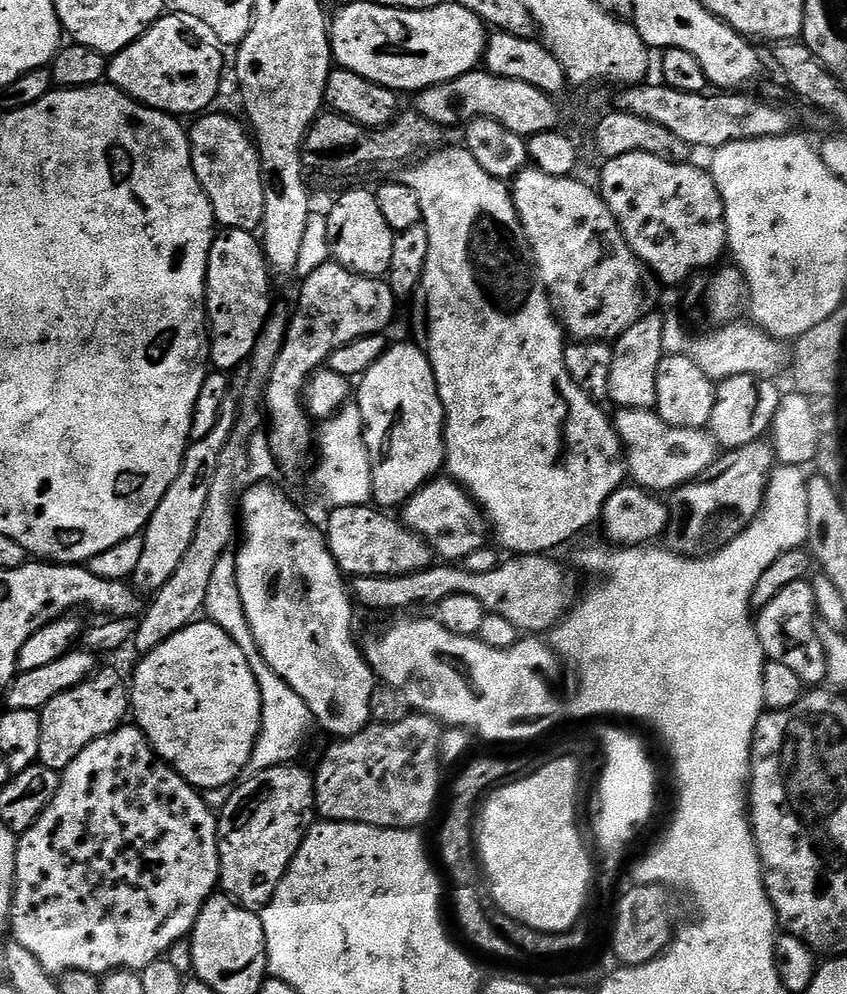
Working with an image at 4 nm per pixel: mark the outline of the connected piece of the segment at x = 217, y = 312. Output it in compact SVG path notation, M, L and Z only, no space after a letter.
M225 228L212 241L204 303L210 333L208 355L213 369L231 373L240 363L251 361L254 346L274 307L271 279L264 245L253 233Z

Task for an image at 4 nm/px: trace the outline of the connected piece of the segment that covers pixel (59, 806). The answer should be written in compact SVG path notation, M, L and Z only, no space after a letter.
M121 726L110 734L90 742L90 746L86 746L86 750L82 750L82 754L78 754L78 758L74 758L74 762L70 762L70 766L64 768L58 794L54 794L50 806L46 806L38 822L34 822L30 830L19 833L16 841L18 858L10 921L11 939L26 946L26 950L30 950L30 954L34 954L38 962L42 962L44 969L53 974L89 972L103 978L109 972L143 970L161 959L176 942L185 939L191 933L202 906L217 891L220 882L217 823L217 813L204 801L203 795L191 784L187 784L170 765L165 764L153 752L142 729Z

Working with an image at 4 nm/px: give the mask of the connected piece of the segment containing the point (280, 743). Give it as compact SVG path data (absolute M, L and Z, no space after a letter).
M221 566L214 570L214 578L210 578L210 590L206 594L204 612L211 623L226 630L226 634L234 638L234 646L238 646L238 650L246 654L246 662L250 662L250 670L254 670L254 678L258 682L262 698L262 722L247 771L255 774L285 762L299 761L299 756L303 754L304 747L312 736L312 728L314 729L312 711L310 706L306 706L306 702L302 702L300 695L272 669L270 662L262 658L262 650L258 650L258 642L254 642L254 634L242 606L242 594L238 594L236 574L231 567Z

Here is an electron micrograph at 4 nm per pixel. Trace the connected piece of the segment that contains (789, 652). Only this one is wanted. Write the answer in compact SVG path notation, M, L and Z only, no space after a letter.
M807 579L790 582L786 590L781 590L765 608L759 609L754 623L768 660L782 662L782 666L794 670L805 686L820 686L827 681L826 654L822 654L822 642L816 629L818 613L814 590Z

